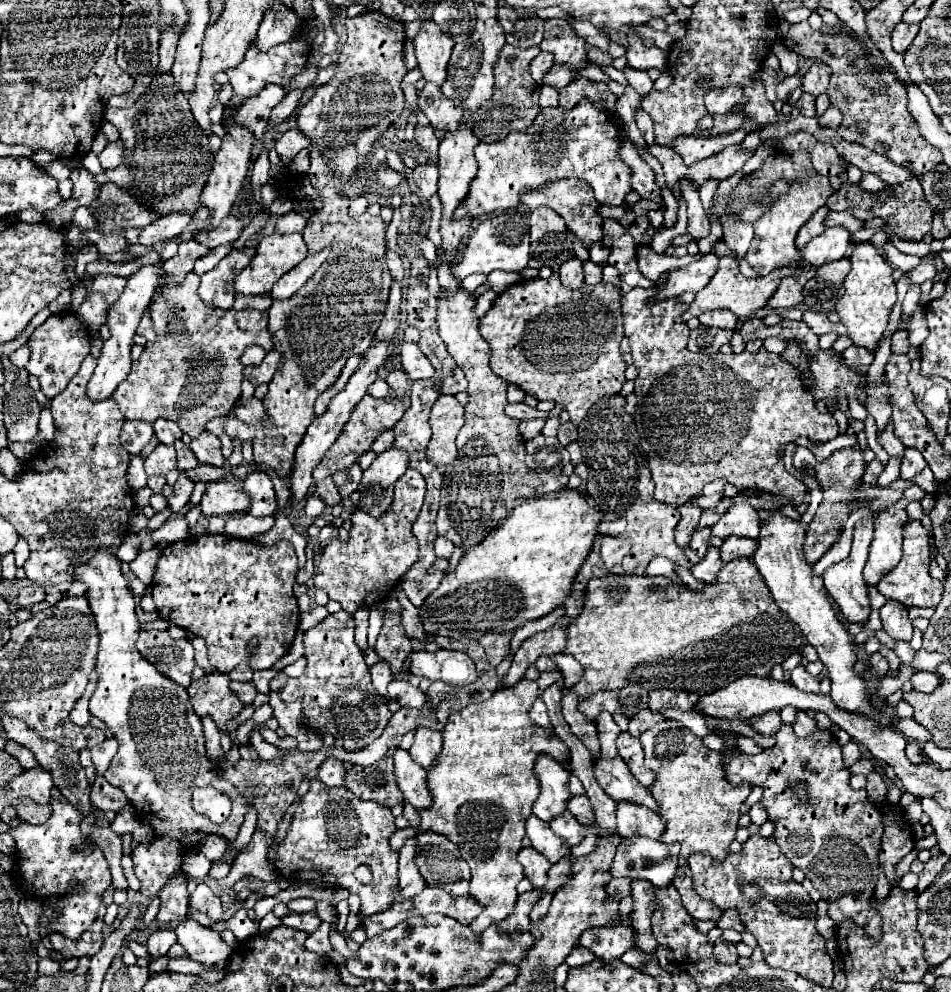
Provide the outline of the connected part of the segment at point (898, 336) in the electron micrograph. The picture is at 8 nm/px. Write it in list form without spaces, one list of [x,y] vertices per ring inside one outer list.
[[[896,332],[892,338],[892,352],[894,354],[908,354],[910,342],[908,342],[908,332]]]

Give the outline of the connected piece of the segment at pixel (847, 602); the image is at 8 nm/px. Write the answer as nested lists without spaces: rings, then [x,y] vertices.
[[[866,518],[866,520],[856,522],[850,556],[846,560],[830,566],[824,572],[824,586],[826,586],[828,594],[832,596],[832,600],[838,604],[838,608],[848,624],[864,626],[868,622],[868,616],[872,610],[870,600],[868,600],[868,588],[866,588],[866,582],[862,578],[862,568],[868,560],[868,548],[870,548],[870,542],[874,538],[874,522],[876,522],[876,518]]]

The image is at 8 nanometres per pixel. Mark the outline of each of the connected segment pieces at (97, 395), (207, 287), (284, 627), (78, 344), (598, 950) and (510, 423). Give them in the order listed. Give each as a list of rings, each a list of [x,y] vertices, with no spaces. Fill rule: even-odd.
[[[154,266],[140,268],[138,272],[134,272],[134,274],[128,278],[126,290],[124,290],[124,294],[120,296],[120,300],[116,300],[116,302],[110,306],[108,326],[110,326],[112,336],[104,342],[102,354],[100,354],[100,358],[98,358],[98,366],[96,366],[92,378],[90,378],[88,386],[86,386],[86,394],[88,394],[88,398],[90,398],[92,402],[100,402],[100,400],[112,398],[114,388],[128,376],[130,366],[132,366],[132,358],[130,358],[132,336],[136,334],[138,322],[140,322],[142,314],[148,310],[150,300],[152,300],[152,296],[154,296],[154,290],[158,288],[158,276],[160,276],[160,268],[154,268]]]
[[[246,246],[242,250],[232,250],[224,256],[214,270],[202,274],[200,278],[200,298],[210,308],[230,310],[234,304],[234,276],[238,276],[254,258],[256,246]]]
[[[226,534],[190,536],[186,542],[174,542],[162,550],[154,574],[154,582],[160,584],[152,586],[152,596],[162,620],[206,640],[208,660],[218,672],[230,672],[240,662],[248,662],[252,670],[268,670],[290,650],[298,632],[300,610],[292,592],[296,572],[296,552],[286,540],[262,546],[250,540],[230,538]],[[252,638],[258,638],[258,652],[254,656],[246,650]]]
[[[70,310],[52,314],[28,340],[30,348],[30,362],[26,364],[28,374],[34,374],[40,380],[40,390],[48,400],[56,398],[60,392],[66,390],[72,376],[78,372],[82,360],[90,354],[90,334],[86,326],[78,320],[78,316]]]
[[[626,924],[592,928],[580,936],[580,946],[588,948],[600,960],[620,958],[628,948],[634,946],[634,930]]]
[[[460,286],[458,292],[440,290],[438,300],[438,334],[448,348],[448,354],[464,370],[468,378],[468,404],[466,404],[466,424],[462,426],[456,446],[458,458],[446,466],[440,510],[436,518],[438,536],[444,536],[454,542],[456,548],[468,552],[472,546],[480,544],[496,524],[510,514],[512,508],[524,500],[550,494],[554,490],[563,490],[568,483],[568,476],[536,472],[526,468],[524,462],[524,438],[518,430],[518,420],[504,414],[508,404],[506,400],[506,380],[500,380],[490,370],[490,344],[482,338],[478,330],[478,316],[472,314],[476,306],[476,296]]]

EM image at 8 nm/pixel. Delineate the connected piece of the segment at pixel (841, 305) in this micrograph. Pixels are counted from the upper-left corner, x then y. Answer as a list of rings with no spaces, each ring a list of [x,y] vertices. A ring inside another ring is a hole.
[[[870,242],[856,244],[854,254],[850,256],[850,262],[852,262],[852,270],[844,280],[844,296],[842,300],[838,300],[836,312],[840,316],[840,322],[848,328],[848,336],[852,338],[854,346],[874,352],[888,326],[890,312],[898,300],[896,284],[890,276],[892,268]]]

